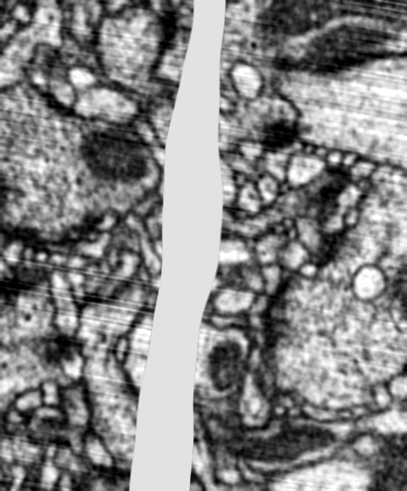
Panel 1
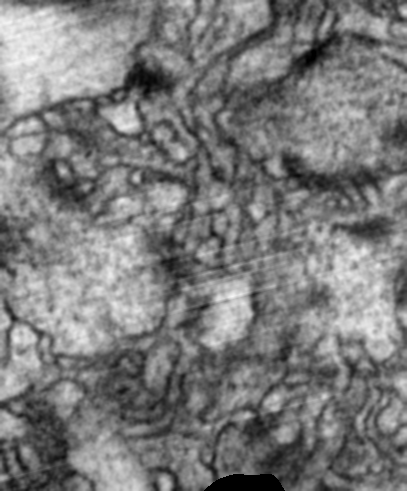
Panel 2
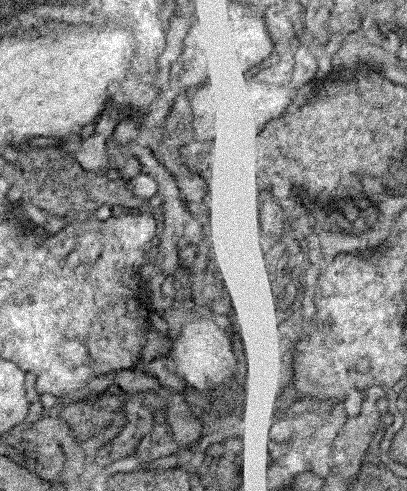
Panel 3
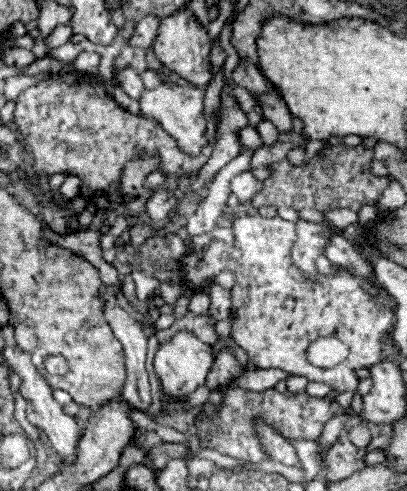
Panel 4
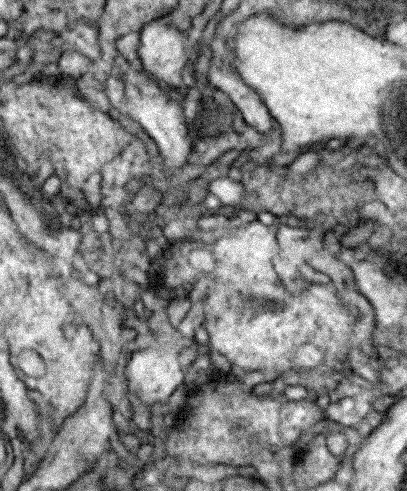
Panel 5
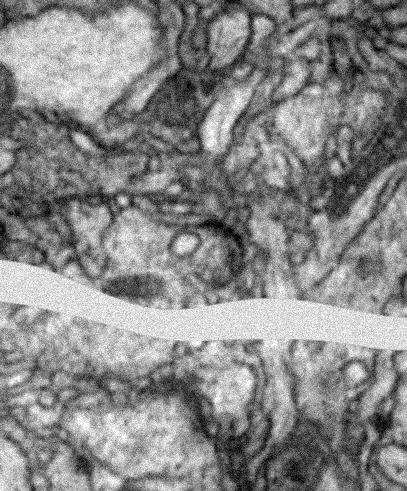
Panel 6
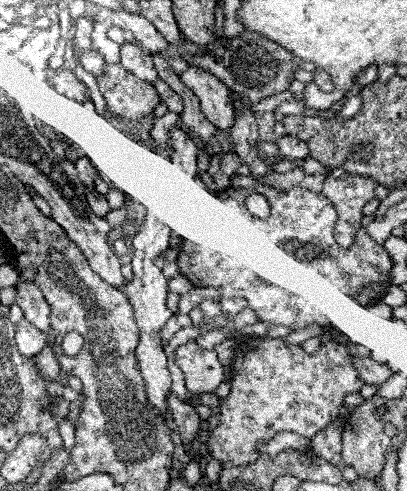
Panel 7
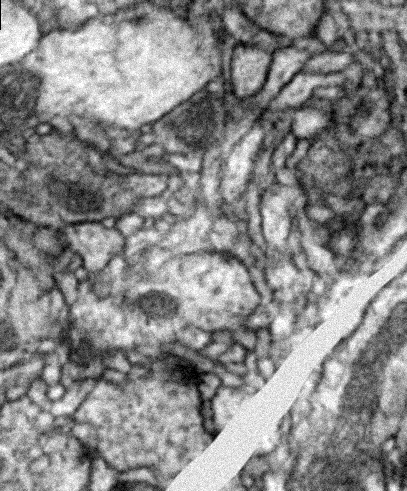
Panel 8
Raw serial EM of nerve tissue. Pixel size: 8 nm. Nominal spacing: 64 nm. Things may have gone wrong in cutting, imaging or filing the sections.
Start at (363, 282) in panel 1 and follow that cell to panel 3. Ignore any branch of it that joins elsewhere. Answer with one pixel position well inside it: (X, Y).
(1, 274)

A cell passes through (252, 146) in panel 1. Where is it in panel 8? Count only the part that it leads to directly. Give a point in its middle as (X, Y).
(248, 67)

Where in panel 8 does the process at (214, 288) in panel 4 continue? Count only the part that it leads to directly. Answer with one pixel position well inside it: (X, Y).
(194, 339)

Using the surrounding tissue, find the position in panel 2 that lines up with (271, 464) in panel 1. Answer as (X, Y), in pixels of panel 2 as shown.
(140, 413)

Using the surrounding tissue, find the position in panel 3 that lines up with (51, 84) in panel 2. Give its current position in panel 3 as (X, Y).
(16, 124)

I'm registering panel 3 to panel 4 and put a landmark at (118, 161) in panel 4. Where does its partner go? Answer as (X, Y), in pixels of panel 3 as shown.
(308, 160)

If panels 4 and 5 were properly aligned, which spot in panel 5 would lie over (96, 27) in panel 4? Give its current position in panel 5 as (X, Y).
(78, 29)

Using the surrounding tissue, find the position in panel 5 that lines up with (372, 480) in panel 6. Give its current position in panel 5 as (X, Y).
(9, 470)

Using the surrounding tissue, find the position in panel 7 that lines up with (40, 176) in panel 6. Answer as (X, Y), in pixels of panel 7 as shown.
(392, 155)

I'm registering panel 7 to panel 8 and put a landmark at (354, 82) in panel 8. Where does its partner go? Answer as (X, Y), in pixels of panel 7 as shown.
(98, 23)

